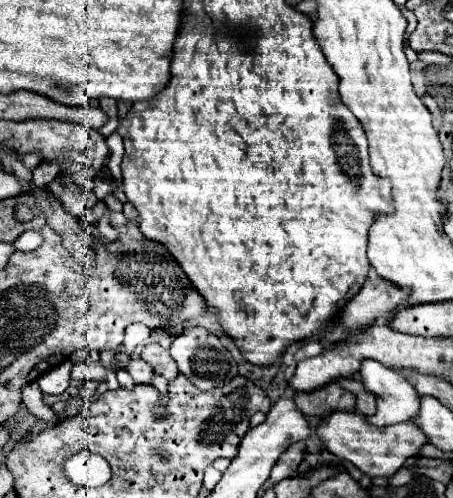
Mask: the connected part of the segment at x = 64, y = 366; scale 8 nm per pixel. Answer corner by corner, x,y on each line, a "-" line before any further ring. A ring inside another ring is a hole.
64,361
60,363
58,367
50,369
48,373
44,373
40,379
38,379
38,385
44,393
50,393
50,395
60,395
68,389
70,385
70,369
72,369
72,361

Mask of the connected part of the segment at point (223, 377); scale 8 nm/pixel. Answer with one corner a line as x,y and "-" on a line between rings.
188,327
182,335
178,335
170,347
170,355
178,363
178,369
182,375
186,375
198,389
208,391
214,387
224,387
230,379
238,375
238,365
232,357
232,353
222,345
222,341
206,331
204,327

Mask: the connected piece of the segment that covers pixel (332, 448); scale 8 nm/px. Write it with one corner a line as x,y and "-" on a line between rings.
342,411
324,417
320,427
316,427
316,435
328,447
330,453
350,461
354,467
358,467
362,473
370,477
392,477
408,457
416,457
422,445
428,443
428,437
416,427
414,421
396,423
390,427
374,427
366,423
364,417

